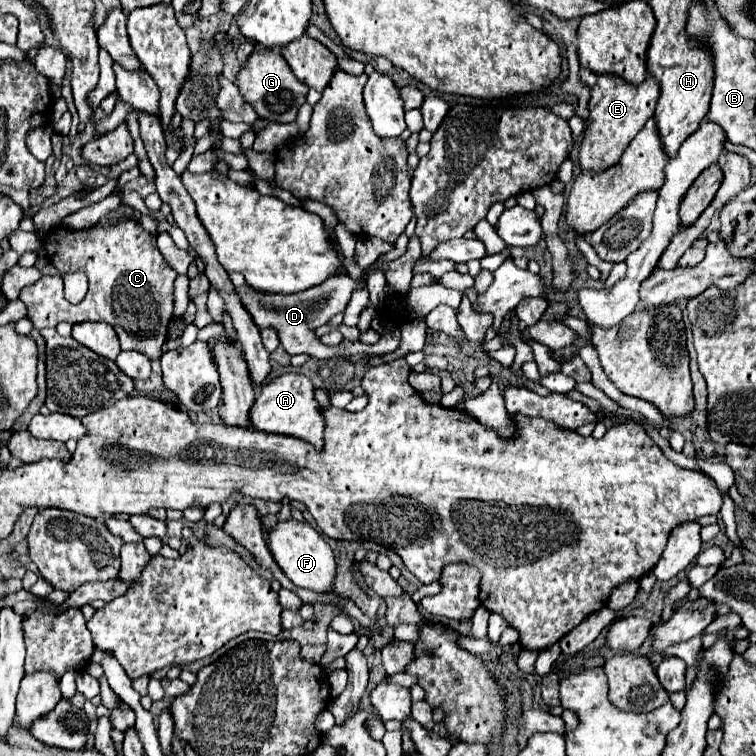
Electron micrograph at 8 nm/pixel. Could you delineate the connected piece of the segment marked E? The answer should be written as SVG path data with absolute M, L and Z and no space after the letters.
M613 74L599 76L597 84L591 88L591 100L589 100L591 114L579 148L581 170L605 172L607 168L611 168L621 158L629 142L637 136L637 132L645 126L645 122L653 116L657 98L659 98L659 86L651 76L647 76L645 82L641 82L637 88Z

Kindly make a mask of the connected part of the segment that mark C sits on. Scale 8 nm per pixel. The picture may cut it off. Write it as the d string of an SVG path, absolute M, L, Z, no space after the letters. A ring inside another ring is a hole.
M119 220L119 224L95 224L89 230L67 230L55 228L45 238L45 248L51 262L57 266L59 274L53 278L39 278L35 284L21 290L21 300L27 306L27 318L33 322L37 330L47 326L57 326L57 322L65 320L71 324L101 320L115 328L123 350L137 350L147 354L149 358L159 358L163 342L167 340L169 320L173 316L173 280L177 272L165 262L159 248L155 246L155 236L147 234L137 220ZM65 272L85 272L89 278L89 292L79 304L69 304L63 296L63 274Z

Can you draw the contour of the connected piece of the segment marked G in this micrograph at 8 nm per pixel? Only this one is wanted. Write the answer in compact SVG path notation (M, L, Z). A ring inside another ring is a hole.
M255 50L241 72L237 74L237 86L243 94L243 98L255 108L259 118L267 118L269 122L293 122L297 116L297 110L307 102L307 84L295 78L285 58L271 50Z

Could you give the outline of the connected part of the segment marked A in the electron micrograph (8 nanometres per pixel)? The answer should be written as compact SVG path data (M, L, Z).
M283 374L273 378L271 382L263 384L257 392L255 404L249 412L249 422L253 428L263 432L277 432L301 438L313 444L317 450L323 446L323 416L319 414L317 400L313 396L313 384L307 376L301 374Z

